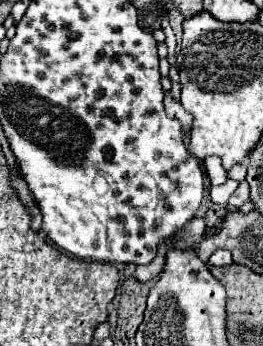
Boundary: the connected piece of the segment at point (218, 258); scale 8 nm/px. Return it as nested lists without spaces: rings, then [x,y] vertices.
[[[217,250],[211,258],[209,258],[209,264],[213,264],[213,266],[227,266],[227,264],[231,264],[233,262],[233,256],[231,256],[231,252],[227,252],[227,250]]]

